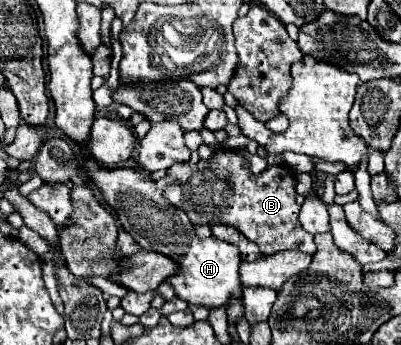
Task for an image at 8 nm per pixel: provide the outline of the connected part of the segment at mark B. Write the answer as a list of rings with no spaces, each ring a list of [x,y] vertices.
[[[233,150],[215,152],[209,160],[199,164],[179,164],[167,170],[169,176],[177,178],[177,186],[165,190],[165,198],[187,212],[193,224],[229,224],[243,232],[251,242],[259,246],[263,254],[275,254],[281,250],[301,250],[315,254],[313,236],[307,234],[299,224],[299,204],[295,202],[295,180],[293,168],[269,166],[259,176],[253,176],[243,156]]]

